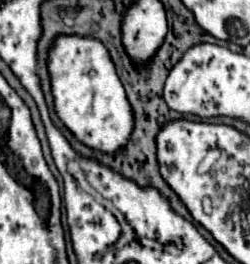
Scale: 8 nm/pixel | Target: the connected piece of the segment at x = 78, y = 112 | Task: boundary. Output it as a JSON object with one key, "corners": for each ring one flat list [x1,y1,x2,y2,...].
{"corners":[[63,33,63,37,55,37,47,51,47,71,51,77,55,111,73,137,101,153,119,153,119,149,127,145,127,137,131,137,134,117,107,47,95,41,95,37]]}

